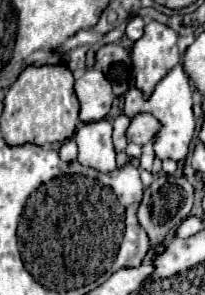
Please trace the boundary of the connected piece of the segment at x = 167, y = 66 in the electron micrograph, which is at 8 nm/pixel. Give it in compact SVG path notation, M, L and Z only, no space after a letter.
M150 21L144 27L144 35L132 47L132 63L134 63L134 81L136 87L150 95L156 83L180 63L178 51L178 33L170 27Z

